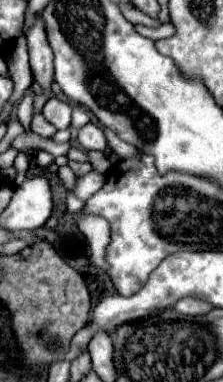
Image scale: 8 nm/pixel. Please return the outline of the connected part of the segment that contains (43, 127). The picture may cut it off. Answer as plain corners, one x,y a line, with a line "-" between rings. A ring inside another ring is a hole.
36,113
36,115
34,115
30,127
32,127
34,133
38,133
38,135
42,135
42,137
54,137
54,133
56,133
56,127
50,125
50,123
44,119
42,113

